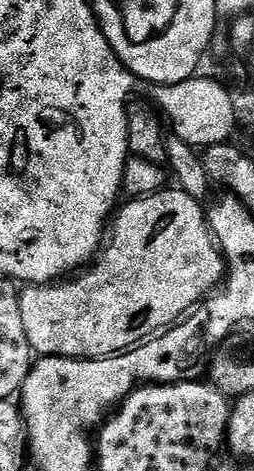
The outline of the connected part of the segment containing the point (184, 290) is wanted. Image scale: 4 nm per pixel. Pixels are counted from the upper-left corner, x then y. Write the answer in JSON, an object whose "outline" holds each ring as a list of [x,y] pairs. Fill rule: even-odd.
{"outline":[[[165,188],[158,191],[157,194],[151,194],[145,198],[125,201],[115,211],[110,222],[110,233],[91,265],[81,269],[79,273],[67,280],[25,285],[20,290],[22,328],[26,328],[26,340],[30,340],[33,351],[45,358],[110,358],[114,354],[122,354],[125,350],[131,350],[141,342],[146,342],[149,338],[177,325],[189,311],[199,307],[223,283],[226,277],[226,259],[217,243],[216,235],[212,233],[212,227],[208,224],[205,207],[200,206],[203,206],[201,199],[190,196],[185,190],[179,188],[173,188],[173,190]]]}

